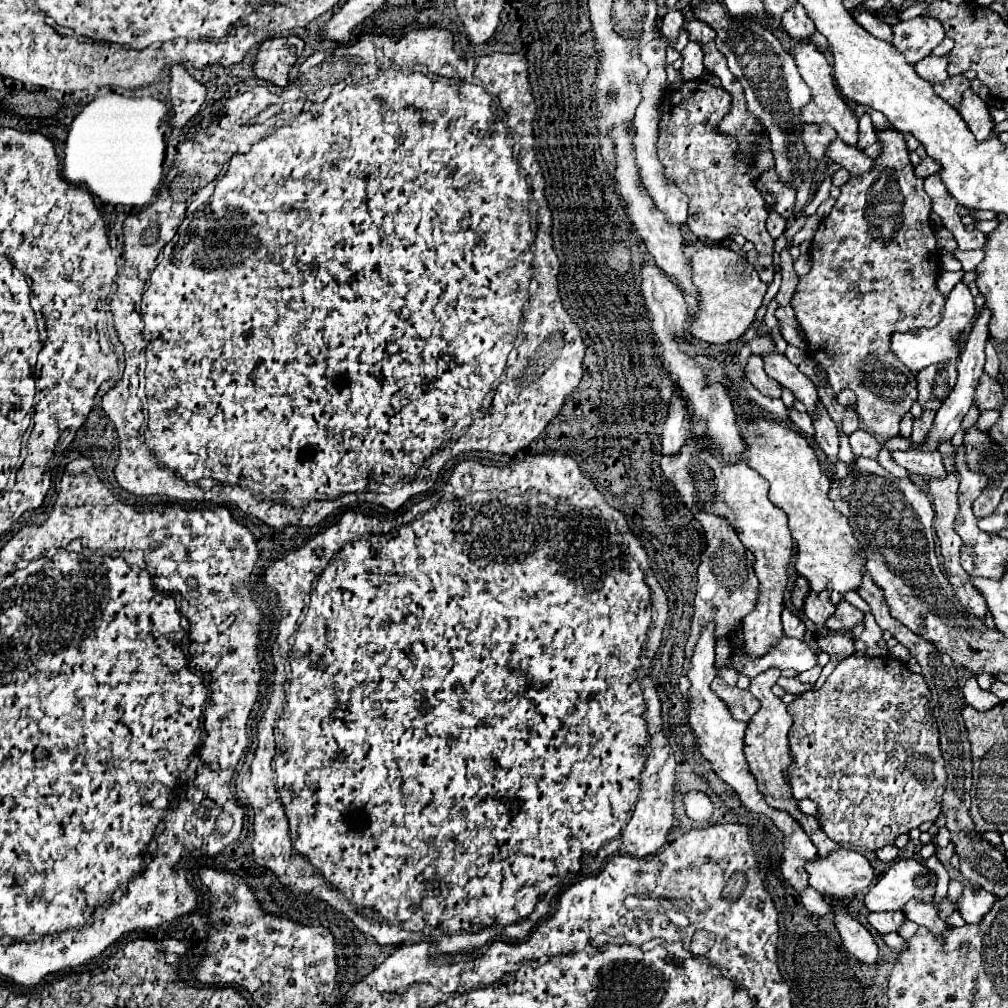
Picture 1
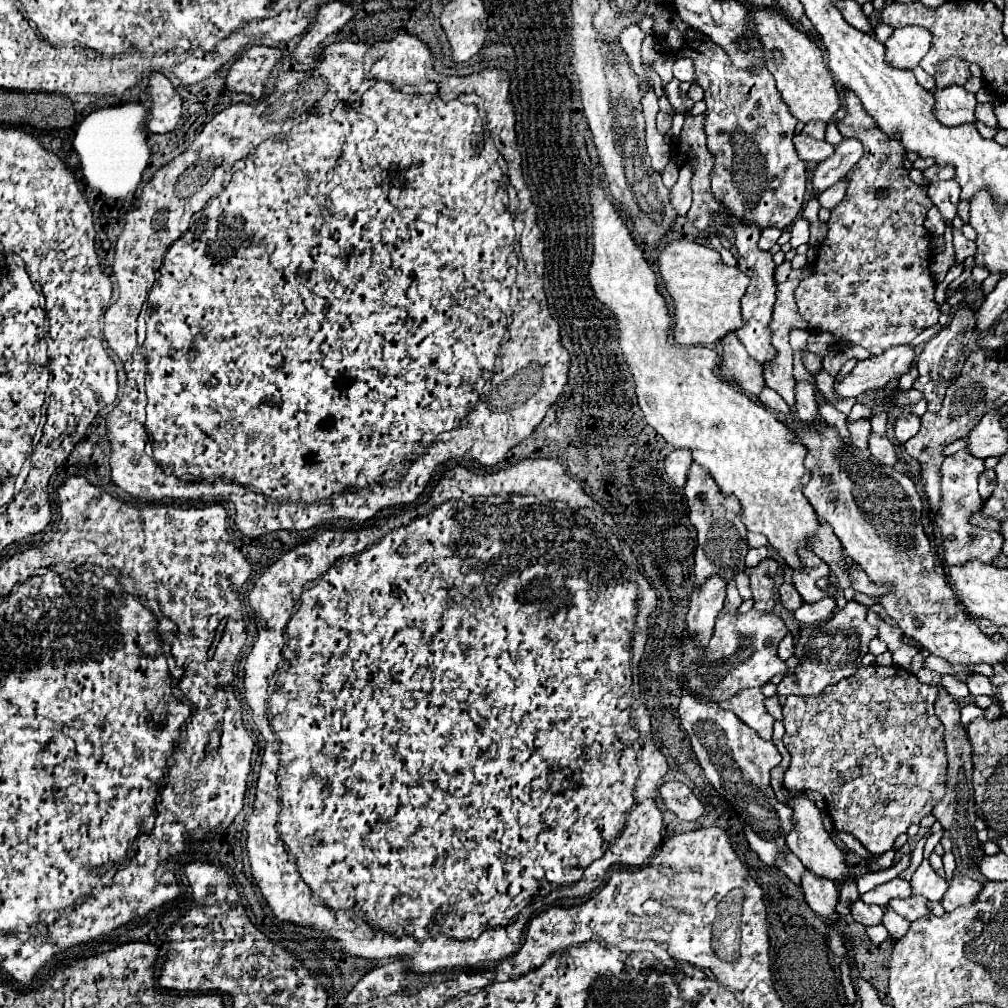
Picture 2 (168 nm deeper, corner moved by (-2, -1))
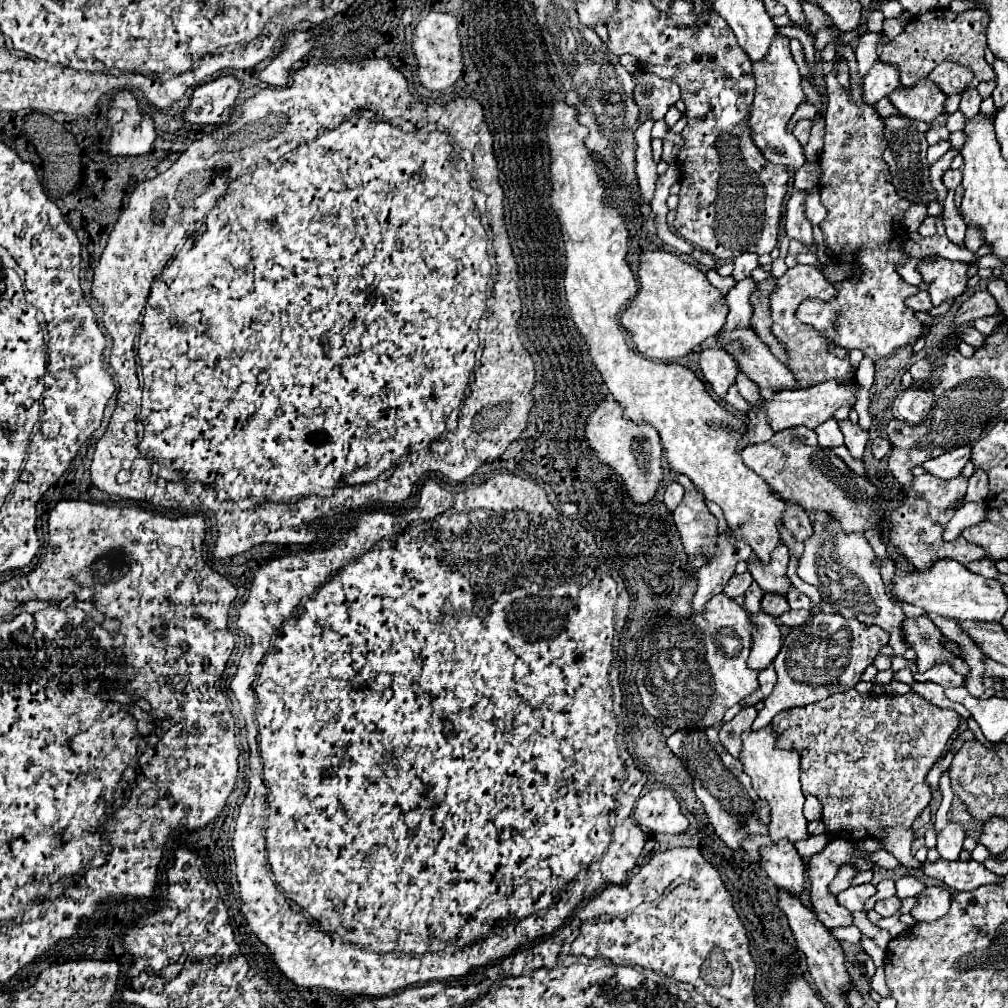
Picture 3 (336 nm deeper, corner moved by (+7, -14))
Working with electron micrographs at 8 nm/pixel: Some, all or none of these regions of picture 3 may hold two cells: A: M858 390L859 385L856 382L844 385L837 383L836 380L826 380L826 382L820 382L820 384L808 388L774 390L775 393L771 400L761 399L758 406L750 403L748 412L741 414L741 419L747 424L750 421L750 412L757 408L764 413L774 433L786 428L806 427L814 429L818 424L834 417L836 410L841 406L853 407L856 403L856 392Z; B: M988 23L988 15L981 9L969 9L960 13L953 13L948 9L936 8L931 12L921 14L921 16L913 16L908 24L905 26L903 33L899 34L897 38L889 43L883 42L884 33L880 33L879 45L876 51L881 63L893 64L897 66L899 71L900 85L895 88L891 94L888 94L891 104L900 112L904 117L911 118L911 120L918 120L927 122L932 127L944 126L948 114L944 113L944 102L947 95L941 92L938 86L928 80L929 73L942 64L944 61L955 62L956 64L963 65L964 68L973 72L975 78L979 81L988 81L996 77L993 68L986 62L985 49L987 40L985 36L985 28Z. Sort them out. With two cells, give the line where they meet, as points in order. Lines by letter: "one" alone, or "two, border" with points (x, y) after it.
A: one
B: two, border (927, 77), (921, 77), (910, 85), (900, 85)

